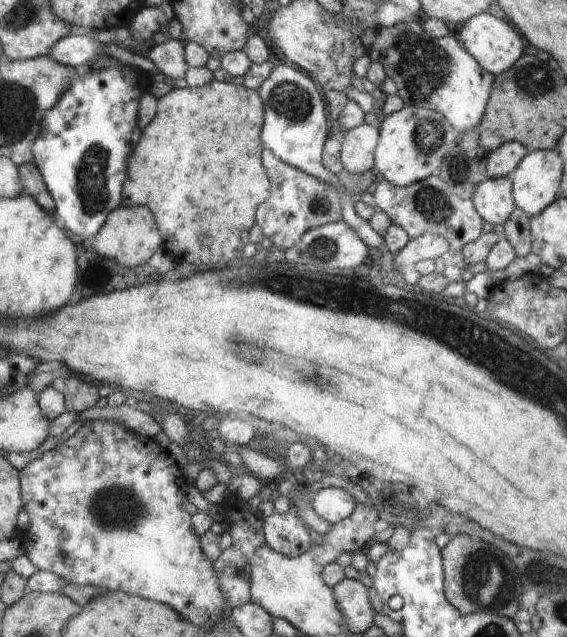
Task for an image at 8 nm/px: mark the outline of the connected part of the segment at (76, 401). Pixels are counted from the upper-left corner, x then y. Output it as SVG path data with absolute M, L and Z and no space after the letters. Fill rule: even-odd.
M58 377L51 387L64 395L66 411L81 414L96 405L99 389L83 377Z

